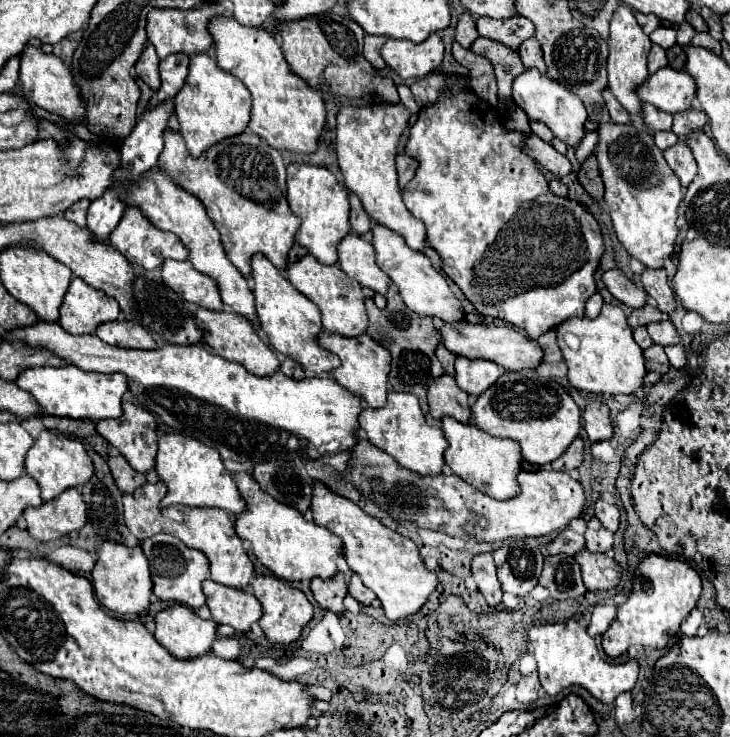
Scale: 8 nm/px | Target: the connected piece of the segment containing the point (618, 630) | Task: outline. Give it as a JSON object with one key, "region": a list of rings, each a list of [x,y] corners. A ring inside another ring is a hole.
{"region":[[[650,554],[640,562],[634,582],[636,584],[632,594],[628,596],[626,604],[618,606],[618,616],[610,624],[602,640],[602,648],[610,658],[626,654],[632,644],[662,650],[670,642],[670,638],[678,634],[680,622],[692,612],[702,592],[702,580],[690,564],[656,554]]]}

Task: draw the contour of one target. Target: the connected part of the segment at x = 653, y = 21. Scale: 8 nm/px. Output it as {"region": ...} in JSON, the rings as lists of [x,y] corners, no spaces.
{"region":[[[636,12],[636,20],[638,20],[638,24],[642,26],[642,30],[644,30],[646,34],[654,32],[654,30],[660,26],[660,20],[658,20],[656,16],[650,16],[650,14],[642,14],[642,12]]]}

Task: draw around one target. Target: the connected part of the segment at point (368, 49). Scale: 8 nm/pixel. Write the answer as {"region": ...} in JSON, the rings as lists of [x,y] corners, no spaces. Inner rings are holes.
{"region":[[[366,34],[364,36],[364,58],[376,68],[376,70],[384,70],[386,62],[380,56],[380,48],[384,46],[384,42],[388,40],[388,36],[372,36]]]}

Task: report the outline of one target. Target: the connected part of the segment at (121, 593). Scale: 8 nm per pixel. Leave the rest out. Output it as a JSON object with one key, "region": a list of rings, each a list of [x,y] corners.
{"region":[[[102,544],[98,552],[98,562],[92,570],[92,586],[98,602],[108,608],[110,612],[116,612],[118,616],[124,614],[140,614],[150,608],[150,596],[152,596],[152,578],[150,568],[144,552],[140,546],[128,548],[124,544]]]}

